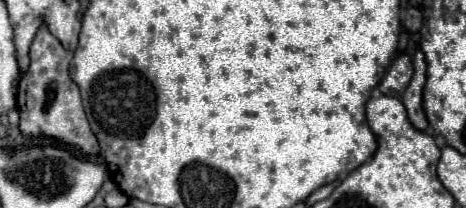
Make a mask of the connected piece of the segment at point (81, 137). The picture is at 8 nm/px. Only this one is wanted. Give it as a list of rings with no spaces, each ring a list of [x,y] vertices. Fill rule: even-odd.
[[[39,27],[31,43],[29,55],[31,55],[31,65],[27,73],[21,77],[19,93],[17,93],[17,109],[21,113],[21,123],[19,123],[21,133],[31,137],[37,137],[37,135],[55,137],[63,143],[77,147],[85,155],[97,155],[99,143],[89,129],[89,123],[81,105],[79,87],[69,77],[69,63],[73,59],[73,53],[63,49],[59,39],[53,37],[47,27]]]

